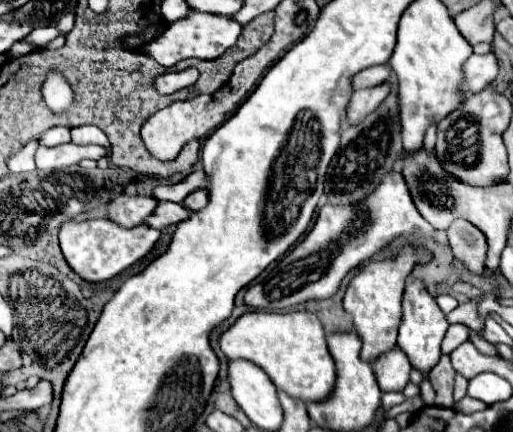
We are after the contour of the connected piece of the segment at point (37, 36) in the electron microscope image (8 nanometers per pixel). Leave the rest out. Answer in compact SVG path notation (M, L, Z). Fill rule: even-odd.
M47 25L47 27L37 27L29 37L25 37L23 41L25 43L31 43L31 45L35 45L35 47L45 47L51 39L55 39L55 37L59 37L61 35L61 31L55 27L55 25Z

